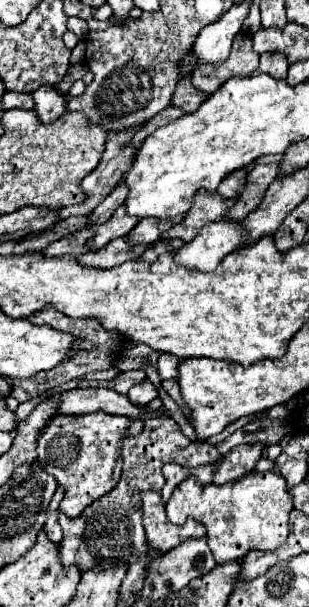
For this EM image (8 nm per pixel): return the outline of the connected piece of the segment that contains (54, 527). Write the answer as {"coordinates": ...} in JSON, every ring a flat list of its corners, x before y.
{"coordinates":[[59,487,59,489,55,491,51,503,49,503,47,521,45,521,45,527,43,527,45,533,47,533,47,537,49,537,53,543,59,543,59,541,61,541,61,527,59,527,59,523,57,523,57,507,59,507,61,499,63,499,63,489]]}

